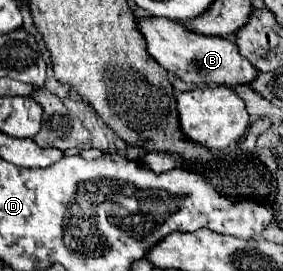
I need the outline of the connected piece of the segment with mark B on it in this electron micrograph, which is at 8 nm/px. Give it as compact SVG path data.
M162 17L136 19L136 25L146 39L146 49L150 57L156 63L160 63L160 67L164 67L168 73L182 79L184 83L208 83L208 85L234 87L234 85L246 85L254 81L254 77L258 75L258 69L238 53L236 43L224 37L214 37L214 35L204 37L200 33L186 29L178 21L170 21Z

